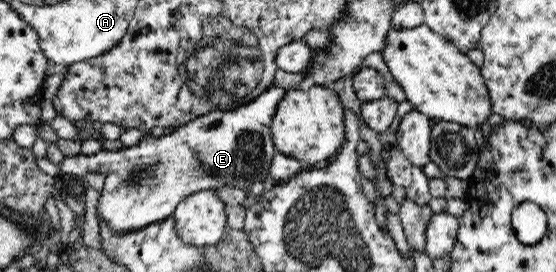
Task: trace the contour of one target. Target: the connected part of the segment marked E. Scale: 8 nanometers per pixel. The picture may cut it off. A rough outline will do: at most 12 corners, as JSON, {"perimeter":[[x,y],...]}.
{"perimeter":[[285,89],[133,146],[64,157],[117,233],[270,178]]}

